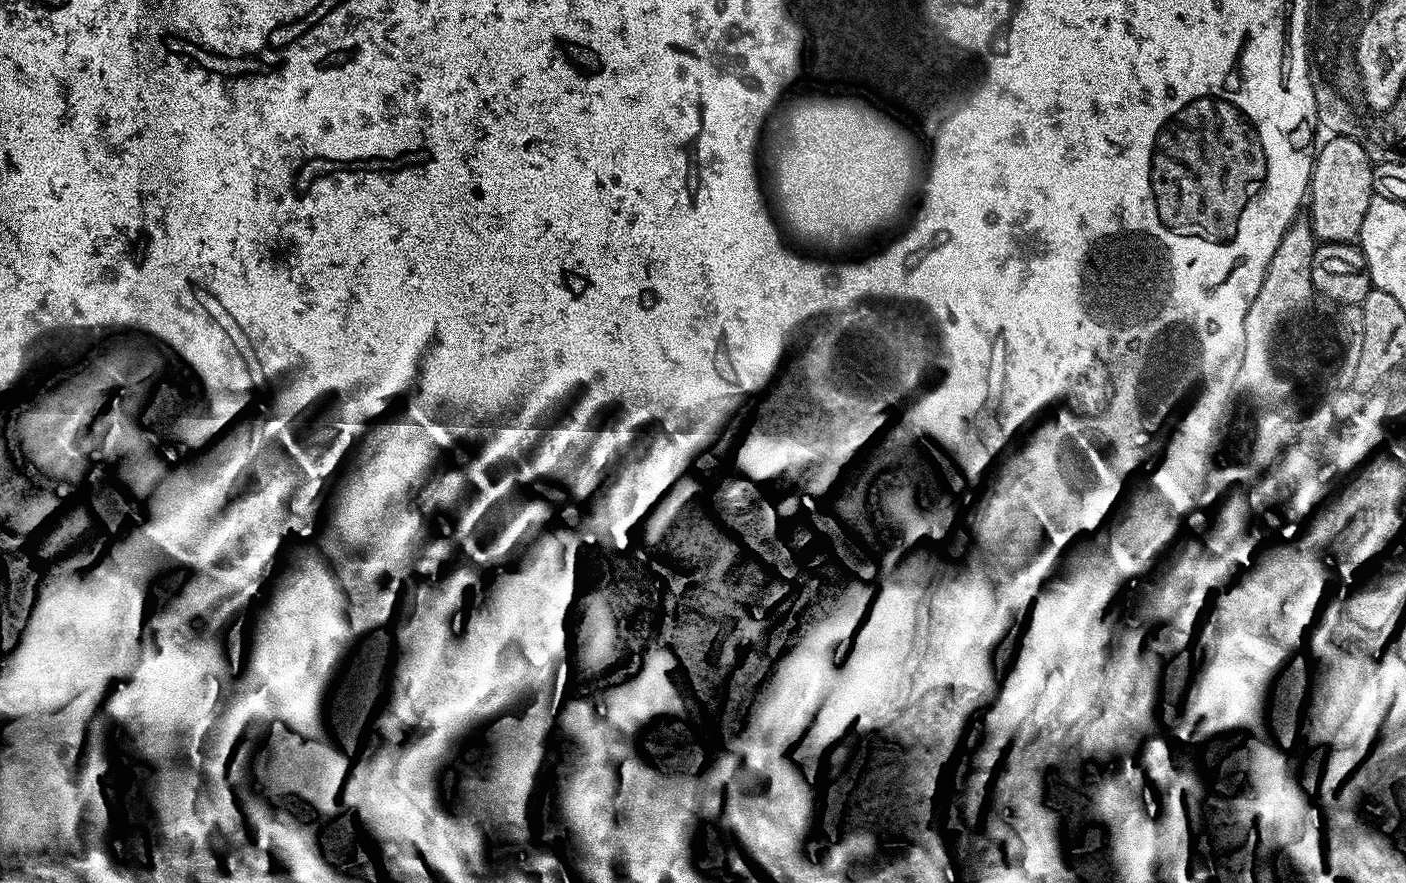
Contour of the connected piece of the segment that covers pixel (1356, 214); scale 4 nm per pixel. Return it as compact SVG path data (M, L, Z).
M1333 135L1324 145L1319 145L1312 165L1310 199L1306 208L1312 211L1310 223L1317 241L1325 244L1347 244L1355 241L1362 230L1362 220L1366 215L1374 195L1372 190L1372 170L1374 161L1362 150L1354 138Z

